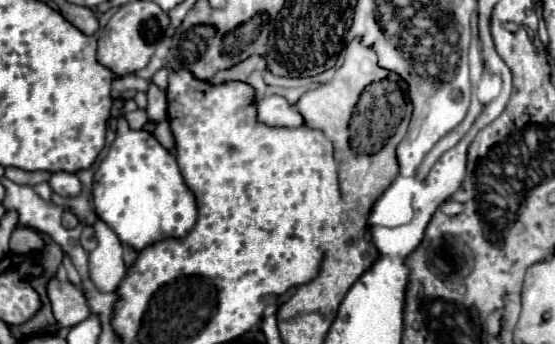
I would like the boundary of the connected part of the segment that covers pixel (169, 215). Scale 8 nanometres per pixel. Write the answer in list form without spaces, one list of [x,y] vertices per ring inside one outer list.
[[[120,117],[116,139],[92,179],[92,199],[98,217],[136,253],[154,241],[186,237],[198,217],[196,201],[178,171],[174,155],[150,131],[130,129]]]

